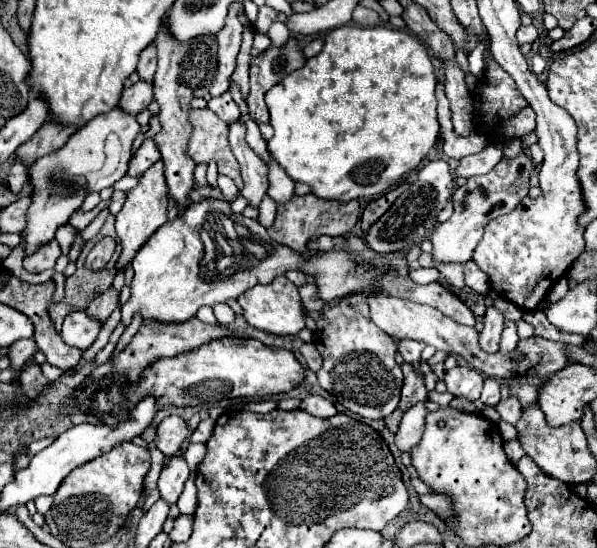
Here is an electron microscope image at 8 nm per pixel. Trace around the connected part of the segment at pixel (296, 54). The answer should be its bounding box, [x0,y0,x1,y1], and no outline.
[247,39,305,125]

